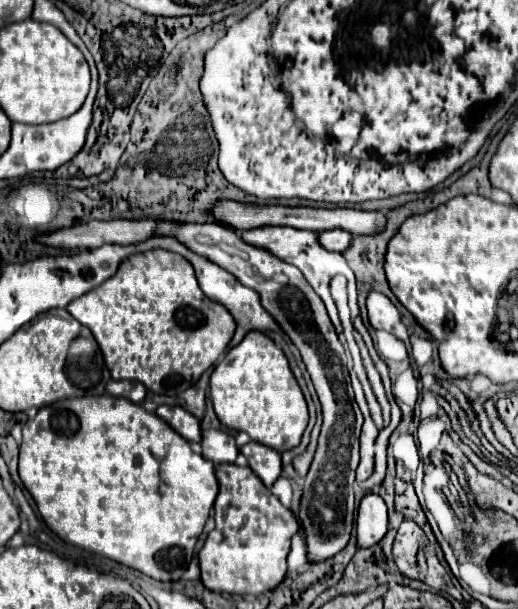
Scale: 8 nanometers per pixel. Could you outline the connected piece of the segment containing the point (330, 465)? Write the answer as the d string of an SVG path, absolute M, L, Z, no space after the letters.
M112 220L112 222L86 222L86 224L78 224L78 226L70 226L70 228L60 228L54 232L44 232L38 234L34 240L44 244L44 246L52 246L52 248L98 248L102 244L138 244L142 240L146 240L148 236L152 236L154 232L158 234L172 234L176 236L182 244L186 244L188 248L192 248L196 254L208 256L210 260L214 260L216 264L220 264L222 268L226 268L228 272L232 272L244 286L256 290L260 294L262 306L274 316L274 320L282 326L282 330L290 336L290 340L294 342L294 346L300 350L302 360L306 364L306 370L312 378L312 384L316 388L318 400L322 404L322 432L318 438L318 448L314 454L314 460L310 464L310 470L302 482L302 498L300 498L300 514L298 514L298 524L300 530L304 530L306 536L306 558L310 564L322 562L322 560L330 560L332 556L336 556L338 552L342 552L350 540L350 532L352 532L352 524L354 524L354 474L358 468L358 436L360 436L360 428L362 428L362 412L354 400L354 390L350 384L350 376L346 370L346 354L344 348L334 332L332 322L328 320L326 308L322 304L322 300L318 298L318 294L312 290L312 286L306 282L306 278L302 276L302 272L296 266L290 266L282 260L278 260L276 256L268 254L262 248L254 248L250 244L246 244L238 234L234 234L232 230L226 230L220 224L214 222L206 222L206 224L172 224L172 222L156 222L156 220Z

